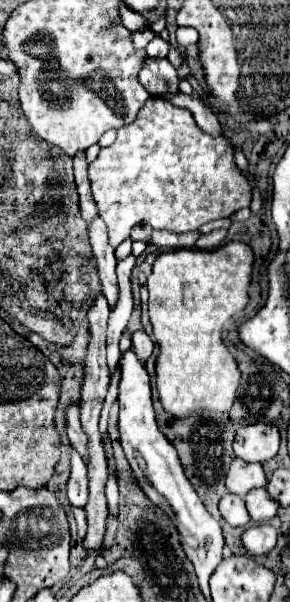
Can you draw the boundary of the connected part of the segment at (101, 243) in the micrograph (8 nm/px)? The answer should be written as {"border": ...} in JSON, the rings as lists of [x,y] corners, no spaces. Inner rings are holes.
{"border":[[[96,219],[92,223],[92,229],[88,229],[90,233],[90,243],[92,243],[92,251],[94,251],[94,259],[98,263],[98,275],[100,275],[100,283],[102,283],[102,293],[108,299],[108,307],[112,311],[112,307],[116,307],[118,301],[118,283],[116,283],[116,257],[114,257],[114,249],[108,245],[108,237],[104,233],[104,221]]]}

